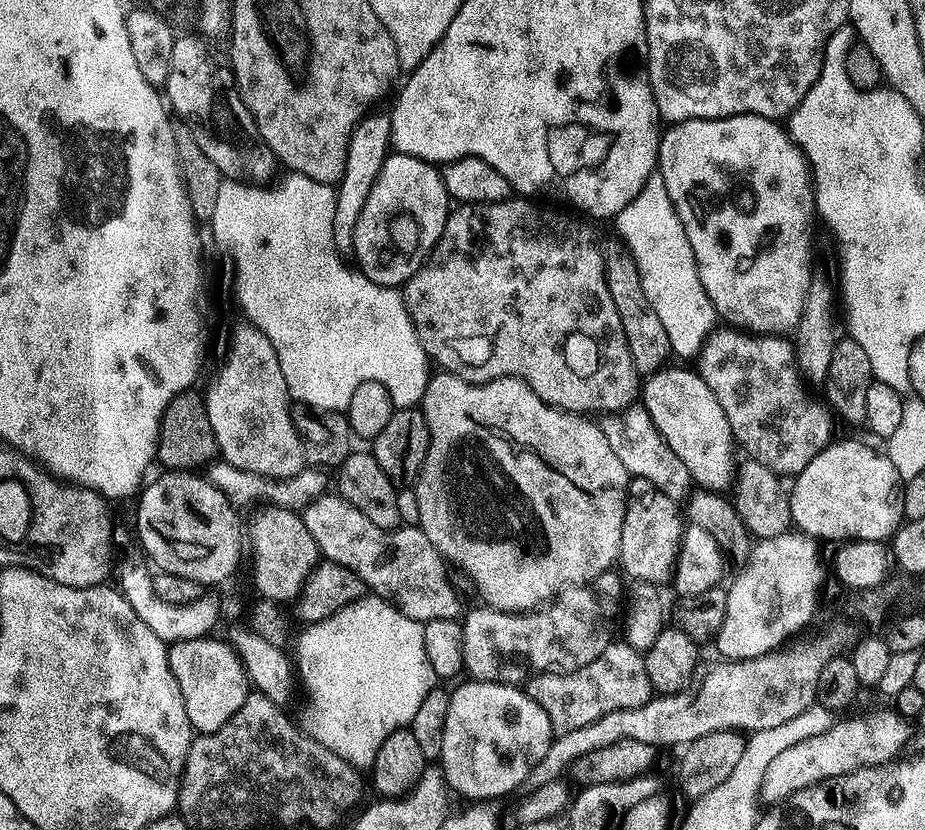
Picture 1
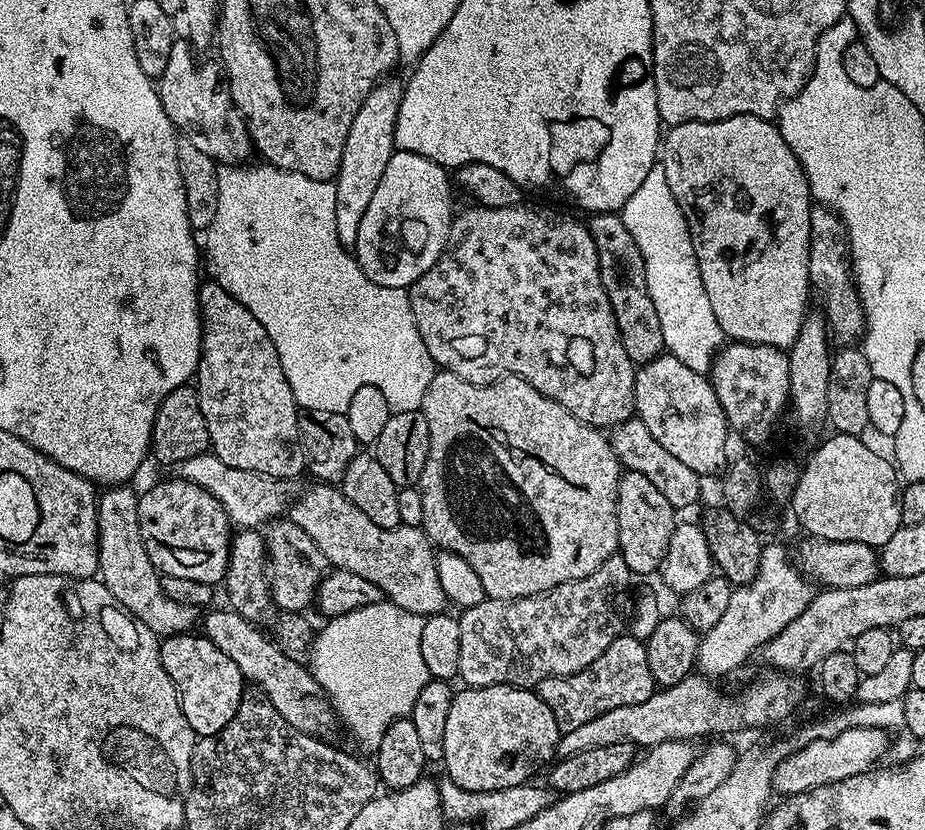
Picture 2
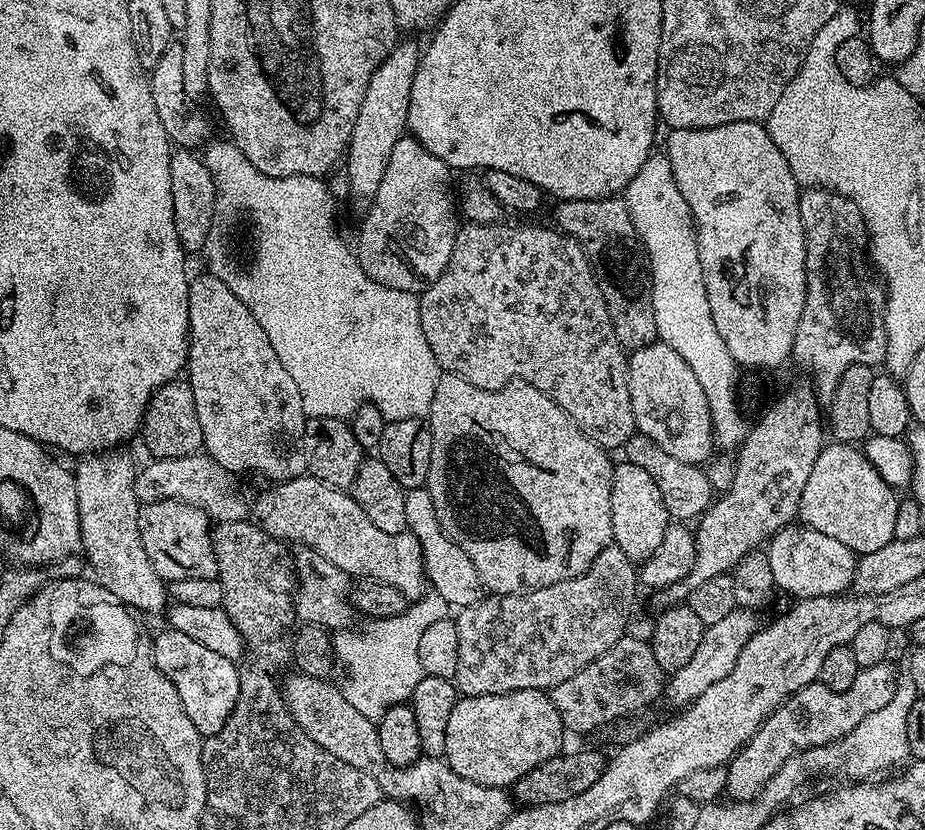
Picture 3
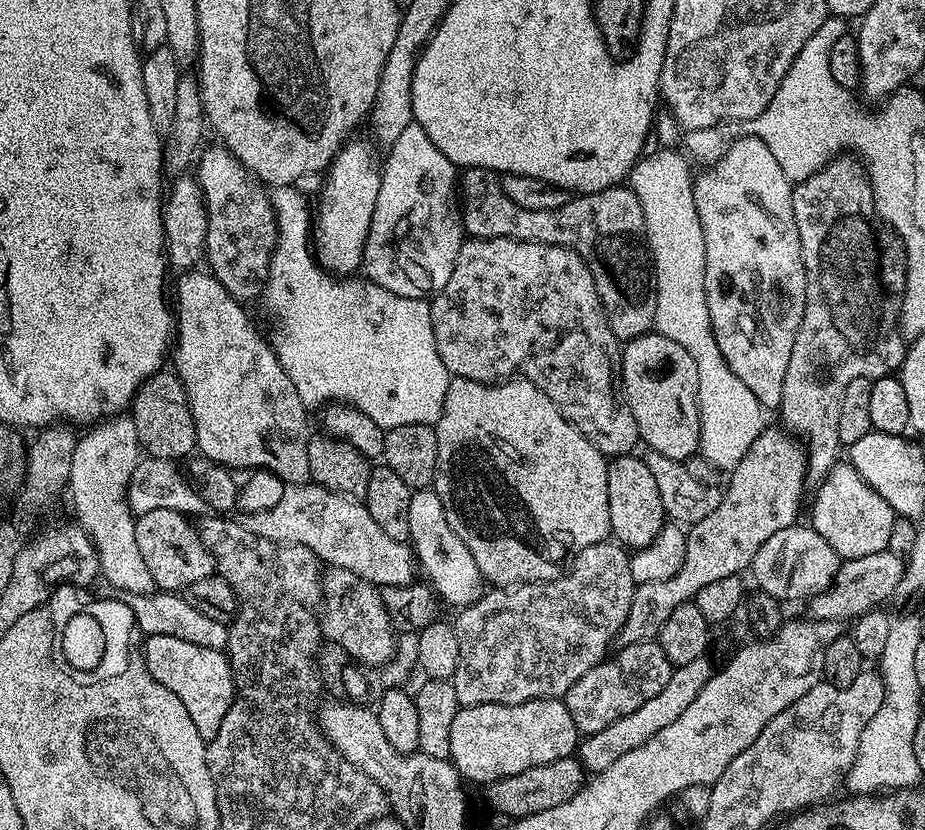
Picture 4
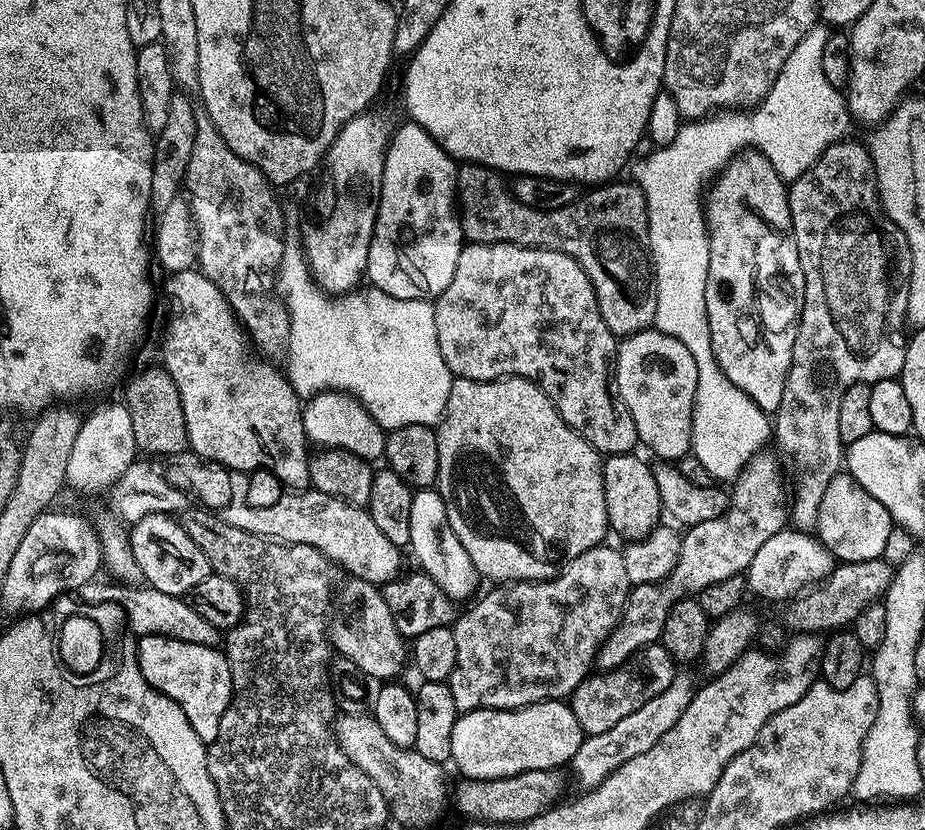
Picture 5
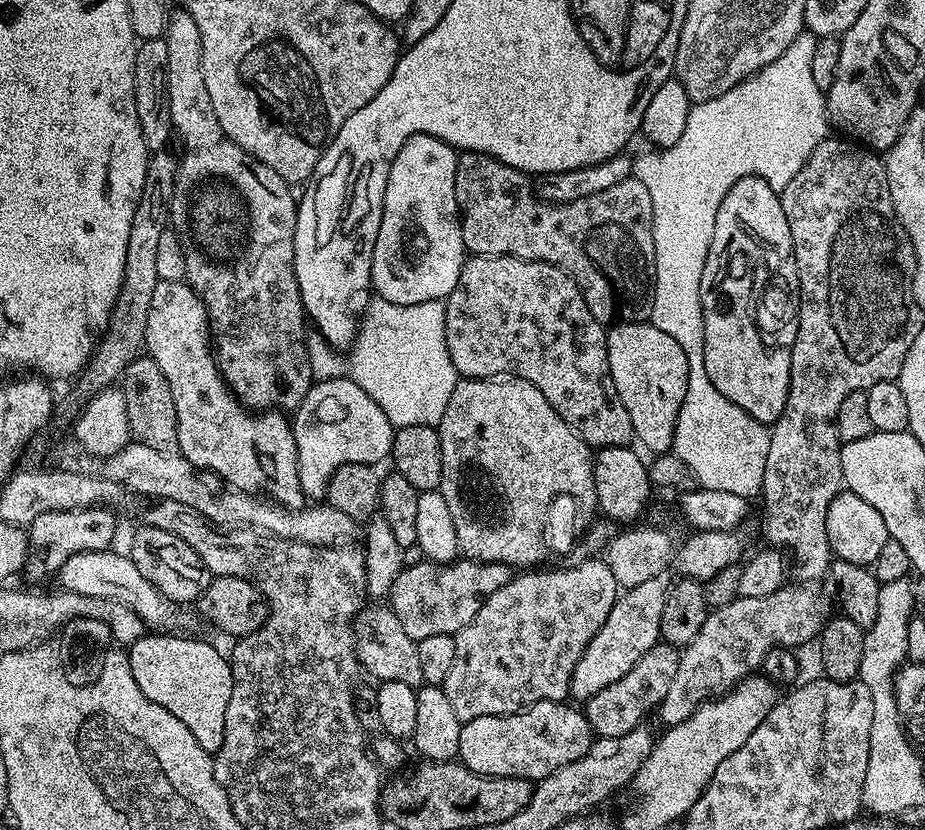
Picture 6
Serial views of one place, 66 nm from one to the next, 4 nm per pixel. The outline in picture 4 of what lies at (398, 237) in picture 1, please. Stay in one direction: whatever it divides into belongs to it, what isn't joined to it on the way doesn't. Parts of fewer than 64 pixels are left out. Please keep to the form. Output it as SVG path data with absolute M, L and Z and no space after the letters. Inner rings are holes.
M415 122L394 138L385 156L376 205L370 208L372 221L362 268L368 271L367 279L390 294L422 300L450 282L458 250L466 239L458 207L458 168Z

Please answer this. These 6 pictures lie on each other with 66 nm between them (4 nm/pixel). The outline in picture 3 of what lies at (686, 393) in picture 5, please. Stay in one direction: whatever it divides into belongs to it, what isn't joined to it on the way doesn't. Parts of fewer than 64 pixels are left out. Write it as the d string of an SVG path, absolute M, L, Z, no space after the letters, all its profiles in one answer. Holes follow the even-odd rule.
M657 342L635 349L628 356L628 385L630 406L634 406L634 422L639 435L658 442L666 454L679 458L682 463L703 465L713 455L708 399L706 394L702 394L694 370L690 370L686 361L676 351L670 350L670 346Z

